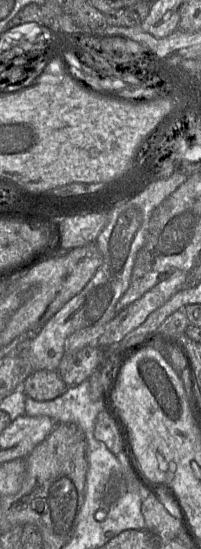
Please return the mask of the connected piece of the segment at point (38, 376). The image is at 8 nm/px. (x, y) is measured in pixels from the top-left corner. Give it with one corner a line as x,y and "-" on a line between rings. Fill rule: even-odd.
34,371
23,383
26,396
36,401
50,401
61,396
68,385
56,371

